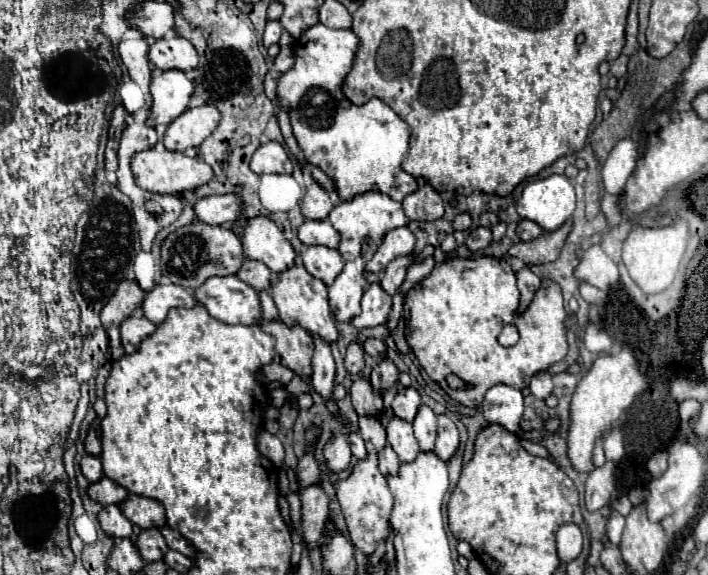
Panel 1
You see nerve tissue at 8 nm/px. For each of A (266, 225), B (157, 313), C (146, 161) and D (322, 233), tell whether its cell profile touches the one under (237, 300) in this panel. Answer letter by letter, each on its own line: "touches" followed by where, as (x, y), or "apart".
A: apart
B: touches (194, 297)
C: apart
D: apart

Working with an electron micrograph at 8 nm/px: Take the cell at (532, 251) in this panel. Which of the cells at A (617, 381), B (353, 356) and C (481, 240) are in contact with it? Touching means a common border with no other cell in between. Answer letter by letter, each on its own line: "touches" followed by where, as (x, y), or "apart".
A: apart
B: apart
C: apart

